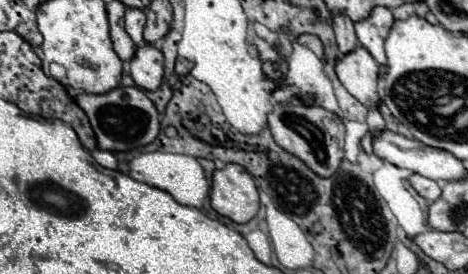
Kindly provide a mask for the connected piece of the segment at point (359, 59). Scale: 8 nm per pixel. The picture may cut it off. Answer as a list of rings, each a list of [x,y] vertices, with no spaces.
[[[357,46],[349,56],[335,60],[335,72],[351,96],[367,108],[379,100],[379,64],[369,56],[369,50]]]

